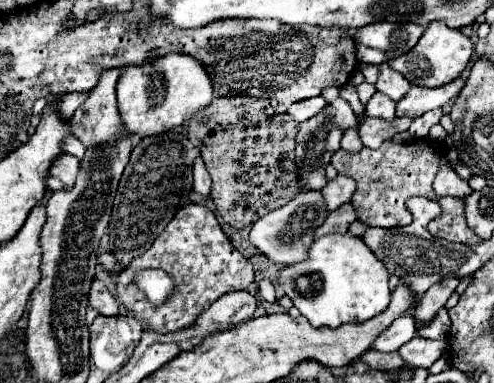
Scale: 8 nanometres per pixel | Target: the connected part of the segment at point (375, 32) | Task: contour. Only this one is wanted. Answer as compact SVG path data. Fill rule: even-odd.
M371 23L355 31L355 43L375 47L387 53L389 59L395 59L417 45L425 27L415 23Z

